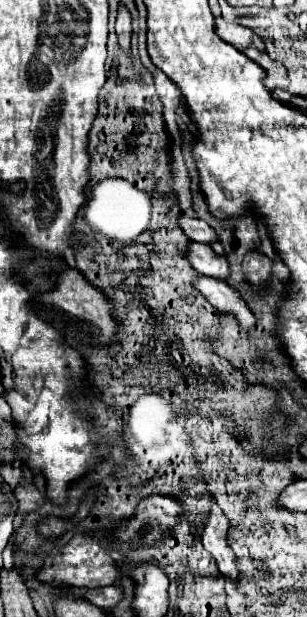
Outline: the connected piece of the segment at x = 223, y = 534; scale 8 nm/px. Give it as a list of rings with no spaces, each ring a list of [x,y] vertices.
[[[212,503],[210,519],[202,533],[202,543],[216,559],[220,573],[236,581],[238,579],[238,569],[236,569],[238,559],[234,559],[236,555],[232,547],[228,545],[228,517],[222,513],[222,509],[216,503]]]

